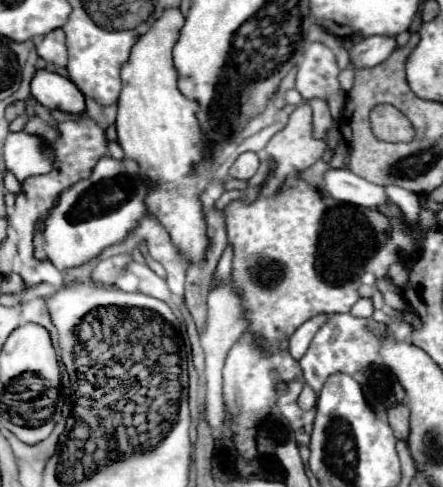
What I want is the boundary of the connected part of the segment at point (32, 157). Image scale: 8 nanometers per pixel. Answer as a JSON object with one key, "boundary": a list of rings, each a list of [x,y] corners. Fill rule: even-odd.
{"boundary":[[[11,132],[5,140],[3,156],[7,170],[11,170],[19,182],[51,170],[51,150],[41,148],[39,138],[31,138],[27,132]]]}

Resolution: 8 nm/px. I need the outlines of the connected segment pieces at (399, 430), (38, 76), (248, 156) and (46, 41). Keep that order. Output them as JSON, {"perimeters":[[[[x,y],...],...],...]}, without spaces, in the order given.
{"perimeters":[[[[401,402],[391,404],[391,406],[387,408],[387,418],[389,418],[389,426],[393,428],[395,436],[405,440],[405,438],[407,438],[407,430],[409,430],[409,426],[407,426],[407,418],[409,418],[407,406],[401,404]]],[[[37,68],[31,80],[31,96],[49,110],[81,114],[85,110],[85,98],[77,86],[55,72]]],[[[245,152],[235,160],[229,174],[231,174],[231,178],[237,178],[237,180],[249,180],[257,172],[257,168],[259,168],[257,154],[255,152]]],[[[61,28],[49,32],[43,40],[37,42],[37,54],[45,62],[53,62],[57,66],[67,64],[67,48],[65,48],[65,32]]]]}

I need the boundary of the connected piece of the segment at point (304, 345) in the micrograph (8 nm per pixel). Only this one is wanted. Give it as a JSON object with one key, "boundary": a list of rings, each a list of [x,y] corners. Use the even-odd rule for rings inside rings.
{"boundary":[[[320,314],[302,324],[289,339],[289,352],[295,360],[299,360],[305,352],[307,352],[309,345],[323,324],[332,317],[331,314]]]}

